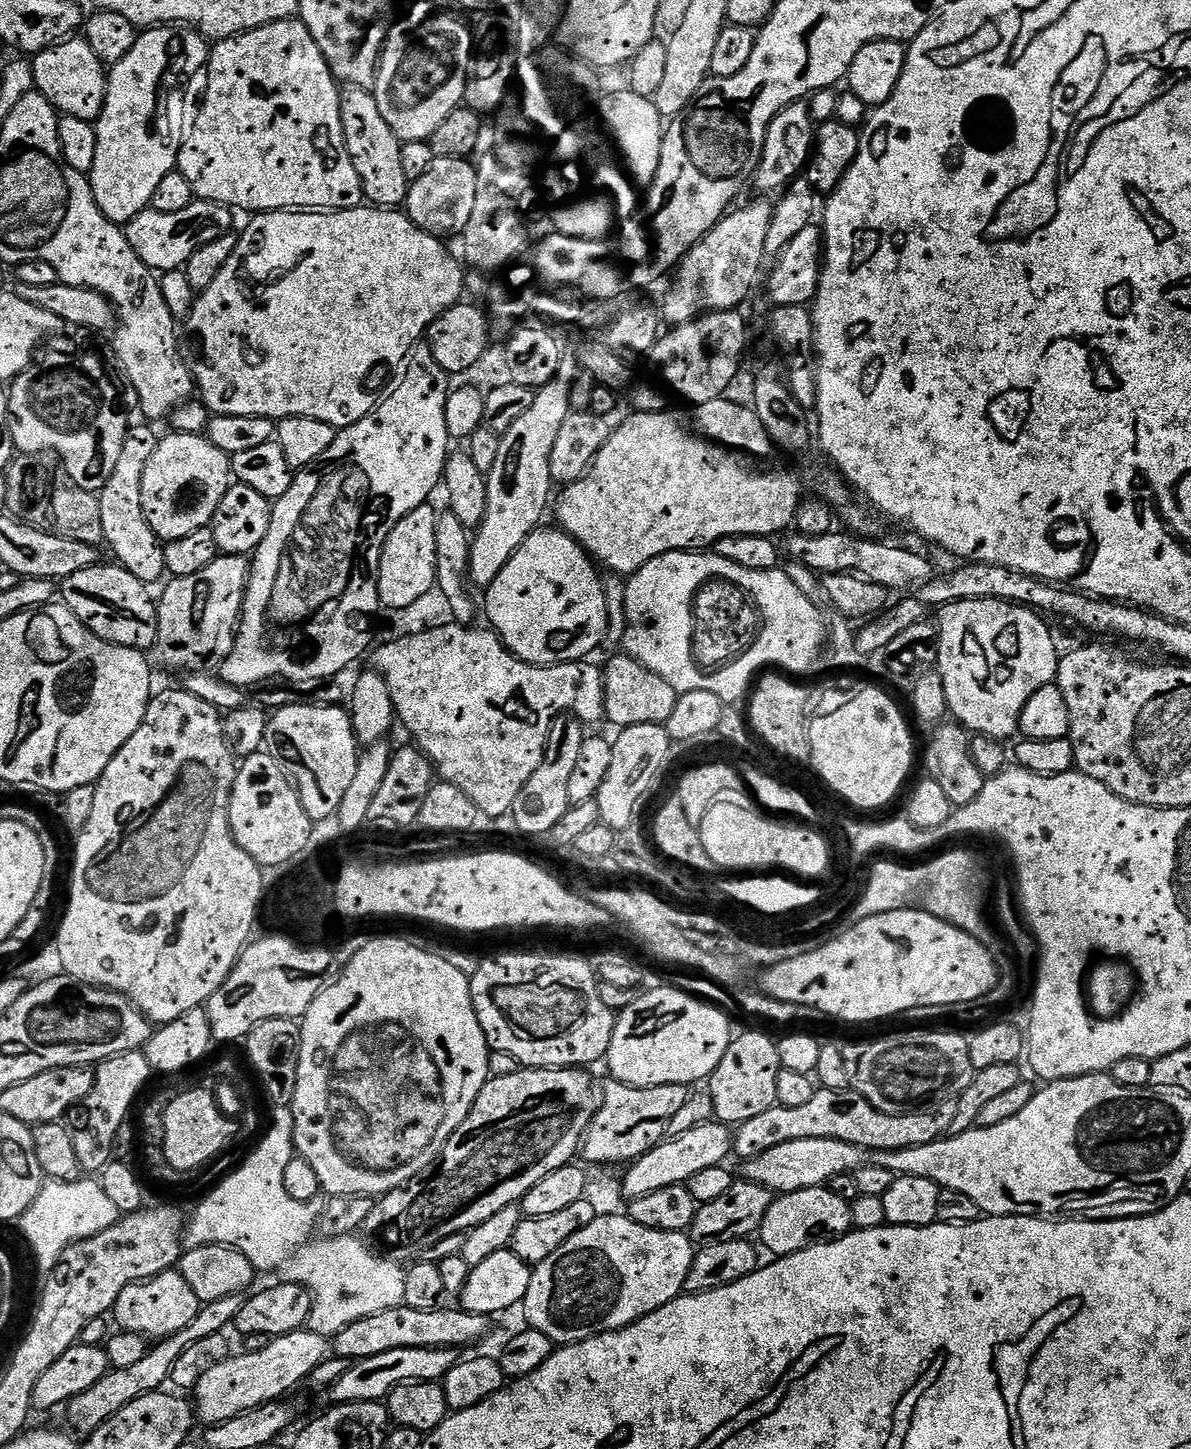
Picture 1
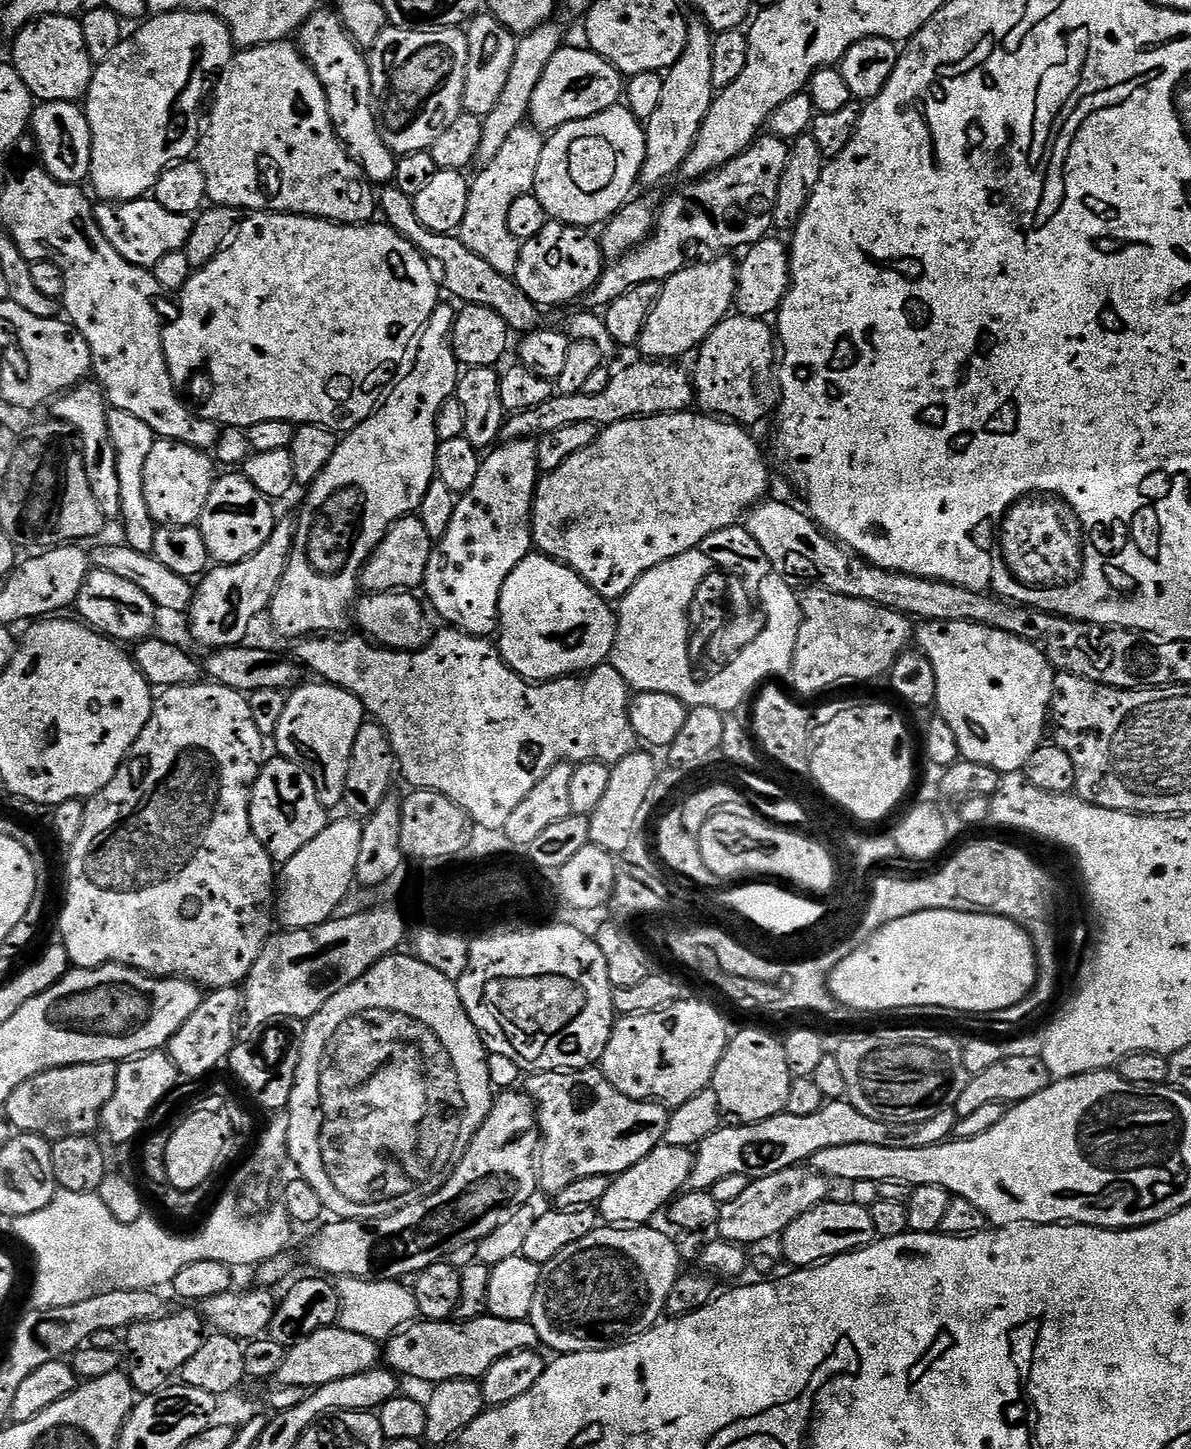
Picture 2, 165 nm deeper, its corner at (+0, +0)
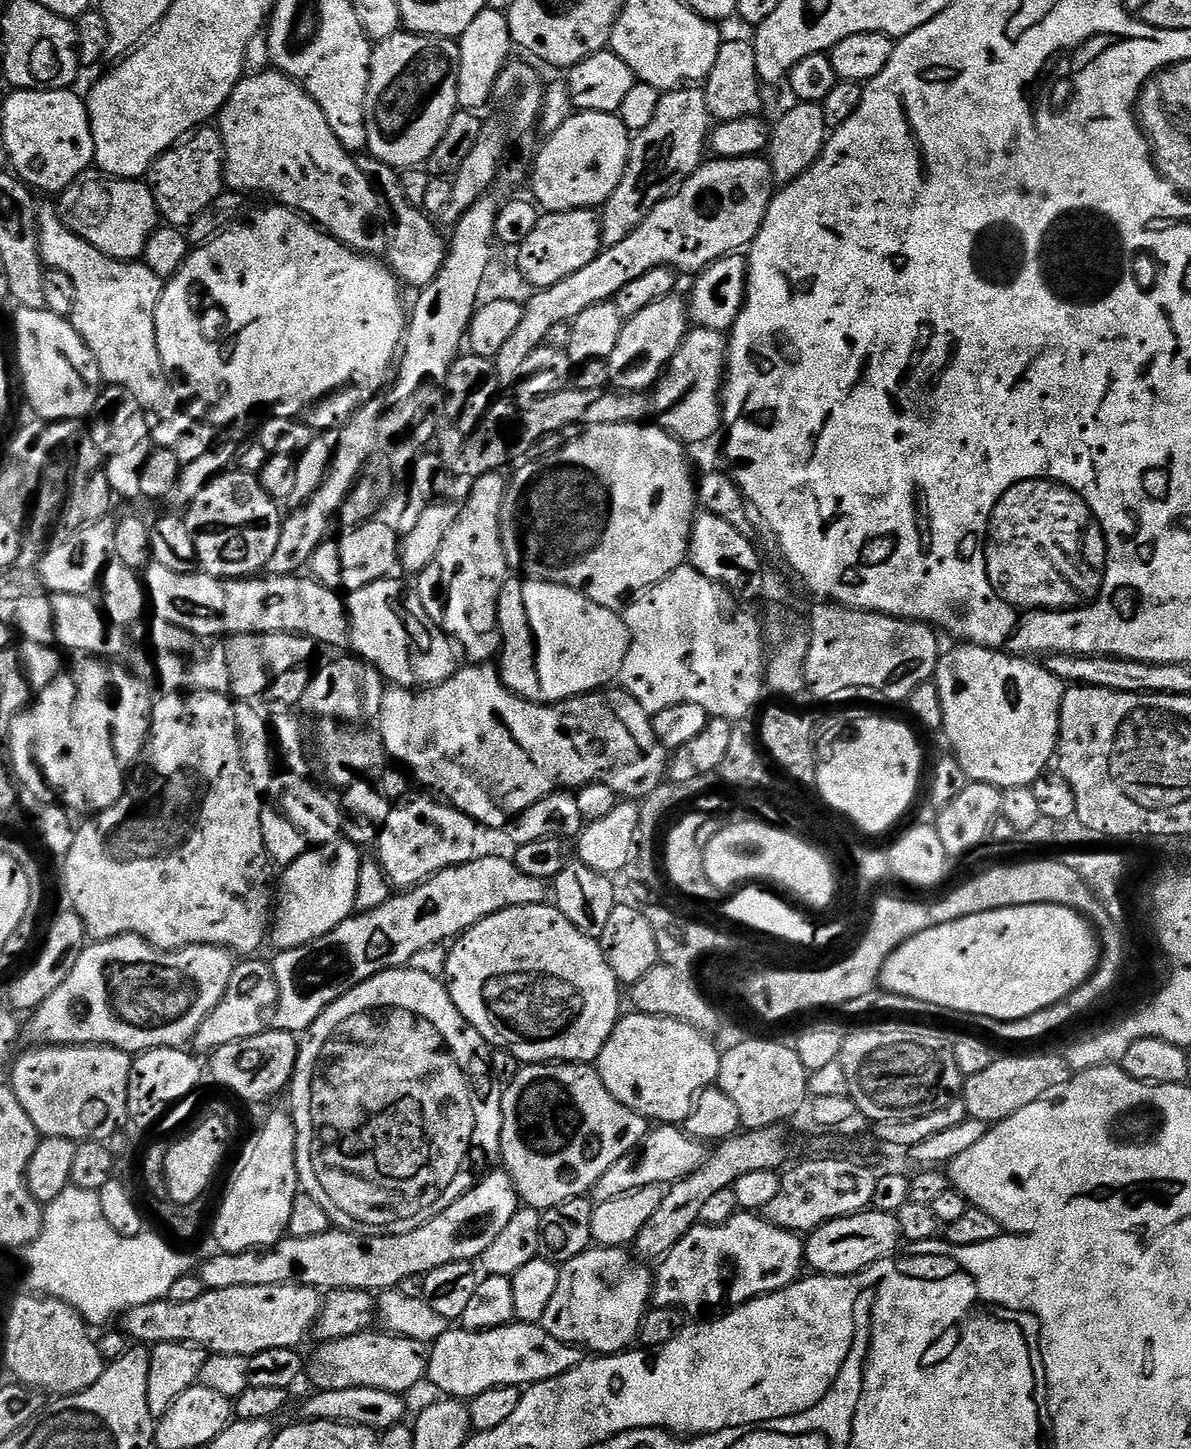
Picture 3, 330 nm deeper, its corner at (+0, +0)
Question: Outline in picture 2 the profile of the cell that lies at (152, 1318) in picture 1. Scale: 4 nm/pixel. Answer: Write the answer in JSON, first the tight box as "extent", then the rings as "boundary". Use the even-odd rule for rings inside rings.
{"extent":[122,1311,206,1397],"boundary":[[[199,1311],[171,1312],[159,1316],[156,1320],[138,1322],[134,1327],[127,1329],[125,1336],[128,1337],[125,1340],[123,1337],[122,1344],[128,1347],[126,1364],[132,1367],[127,1369],[126,1375],[141,1397],[169,1387],[180,1368],[190,1362],[190,1358],[204,1341],[206,1324]]]}

